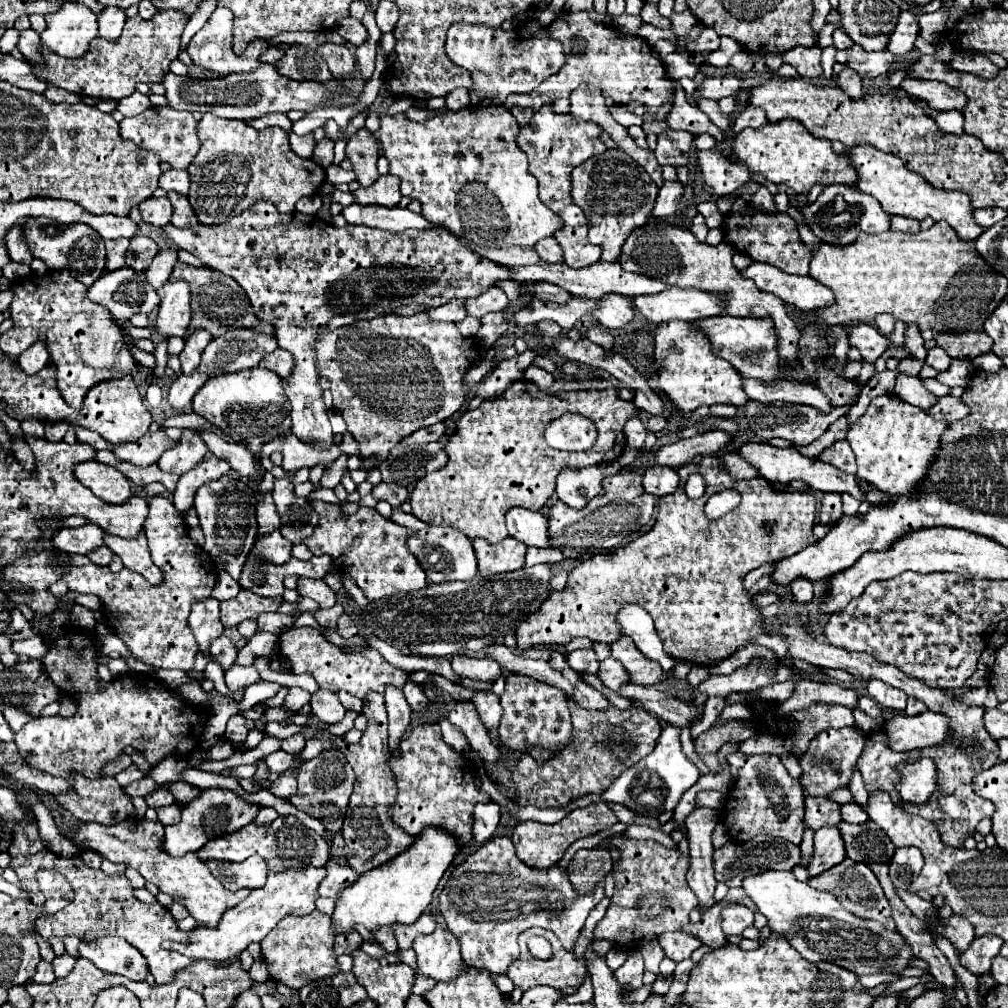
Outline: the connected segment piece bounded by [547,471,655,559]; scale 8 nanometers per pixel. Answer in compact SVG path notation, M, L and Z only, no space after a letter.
M619 471L605 477L603 489L605 493L601 493L601 497L593 497L585 509L569 509L563 501L549 507L549 541L551 547L559 549L565 559L589 557L589 551L597 553L617 547L629 533L643 529L651 521L655 497L643 491L641 475L637 471Z

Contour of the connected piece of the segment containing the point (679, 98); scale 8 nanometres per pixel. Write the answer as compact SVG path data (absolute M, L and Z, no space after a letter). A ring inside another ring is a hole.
M675 81L675 105L667 117L667 123L671 129L685 129L685 131L691 131L693 135L709 133L717 141L723 139L723 133L709 121L709 117L703 111L699 111L697 107L687 103L681 81Z

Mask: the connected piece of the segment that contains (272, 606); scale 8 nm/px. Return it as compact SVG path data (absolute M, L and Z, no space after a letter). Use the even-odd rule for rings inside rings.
M241 589L235 599L221 603L221 623L225 629L231 629L245 619L257 619L257 615L263 611L277 611L281 601L283 599L257 597L255 593Z

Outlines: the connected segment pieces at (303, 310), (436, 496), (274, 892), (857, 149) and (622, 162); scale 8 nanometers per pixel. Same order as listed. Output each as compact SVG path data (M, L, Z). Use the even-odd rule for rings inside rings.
M259 201L257 205L251 205L249 209L245 209L245 213L241 215L235 215L235 217L229 217L229 221L221 223L221 225L195 225L191 229L177 229L175 225L167 225L165 227L165 233L169 235L171 243L177 245L179 249L185 249L189 253L193 253L195 257L199 257L203 261L203 265L211 267L211 269L217 269L221 271L223 275L235 279L247 293L251 305L253 305L253 311L255 315L265 321L265 323L271 323L275 327L275 335L277 335L277 343L281 349L287 349L293 353L295 357L295 369L293 369L293 375L285 379L285 391L287 391L287 397L289 397L289 403L291 403L291 431L311 449L329 449L333 445L333 433L331 433L331 425L329 425L329 417L327 417L327 409L325 409L325 403L321 399L321 387L317 385L317 368L316 368L316 353L315 353L315 337L319 333L327 333L327 331L333 331L341 325L349 325L349 323L355 323L355 321L361 321L361 319L375 319L375 317L387 317L387 315L399 315L399 317L405 317L405 313L413 313L417 315L417 309L423 309L427 311L429 305L437 307L437 305L443 305L443 303L449 303L451 299L467 299L467 297L479 297L481 293L485 293L485 289L491 289L491 287L497 287L499 281L509 281L511 279L511 269L509 267L503 267L503 265L497 265L485 257L479 257L473 249L469 249L459 237L455 237L453 233L433 233L433 229L407 229L405 233L385 233L381 229L369 229L365 225L345 225L345 227L335 227L331 223L325 223L323 219L319 219L317 215L311 217L311 215L303 215L303 213L279 213L275 209L275 205L271 201ZM373 269L409 269L409 285L413 285L413 289L409 289L409 293L381 293L381 297L365 297L365 285L369 285L369 273L373 273Z
M519 379L511 383L503 395L491 401L483 401L475 411L467 411L459 417L457 429L447 435L445 443L445 453L449 457L447 465L441 467L439 471L433 471L425 475L423 479L417 481L415 489L411 491L409 503L411 503L411 513L419 517L425 523L447 523L451 527L461 529L469 539L473 537L483 537L489 539L491 543L499 543L501 539L507 537L505 529L505 513L507 509L519 505L531 511L539 511L547 499L555 491L555 479L563 467L573 467L581 469L587 465L599 465L599 463L611 463L619 459L625 451L625 435L623 427L629 419L639 417L639 409L635 407L633 401L621 401L615 395L607 395L603 391L571 391L571 393L559 393L559 395L549 395L541 391L535 383L527 379ZM565 411L577 411L589 419L595 421L599 437L597 443L589 451L573 453L573 451L557 451L551 449L543 441L543 427L557 415Z
M311 865L305 867L305 869L285 869L281 873L269 873L267 883L261 889L253 889L251 895L245 901L241 901L239 905L227 909L225 915L221 917L221 923L215 929L211 929L211 927L197 927L189 941L185 941L185 943L173 943L173 941L169 941L163 947L173 949L173 951L179 951L179 953L183 953L183 955L187 955L191 959L223 961L223 959L229 959L233 955L239 955L243 949L247 949L249 943L261 941L285 915L309 915L315 909L315 899L319 897L317 895L317 889L319 889L319 883L321 883L323 877L325 877L325 867L311 867Z
M867 143L851 147L849 151L845 151L845 157L851 161L851 165L857 173L855 187L863 193L873 195L887 213L903 215L903 217L911 217L911 219L919 219L919 221L925 217L933 217L935 221L947 221L957 231L957 235L965 241L973 241L983 233L983 229L979 225L975 225L975 221L973 221L973 207L965 193L931 187L923 177L919 177L913 171L907 171L899 157L877 151L875 147L871 147Z
M607 149L601 155L589 157L589 161L573 169L573 203L581 207L589 221L589 241L601 245L603 261L617 261L625 239L649 221L651 209L657 197L657 185L649 173L635 163L623 149ZM601 199L631 199L633 203L601 203Z

